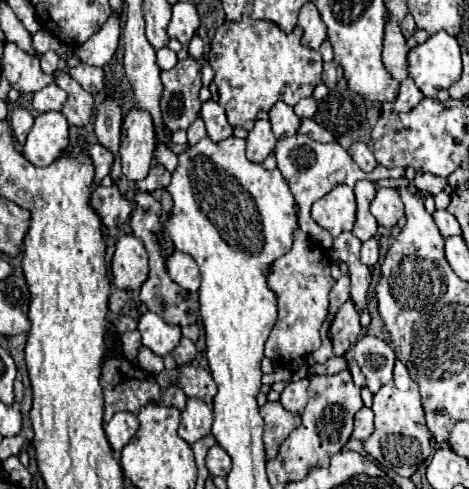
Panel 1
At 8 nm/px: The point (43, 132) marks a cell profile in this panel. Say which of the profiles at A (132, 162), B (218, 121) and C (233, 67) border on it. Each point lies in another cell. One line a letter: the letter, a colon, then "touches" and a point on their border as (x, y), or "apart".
A: apart
B: apart
C: apart

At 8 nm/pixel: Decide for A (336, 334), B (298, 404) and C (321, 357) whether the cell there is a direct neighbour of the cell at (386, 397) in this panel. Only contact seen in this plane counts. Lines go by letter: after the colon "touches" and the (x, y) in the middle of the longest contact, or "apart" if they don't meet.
A: apart
B: apart
C: apart

